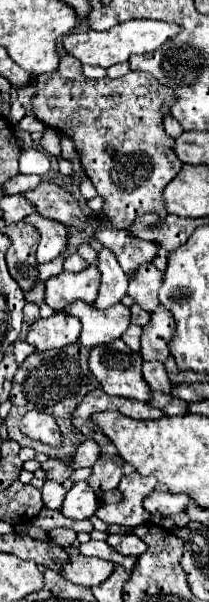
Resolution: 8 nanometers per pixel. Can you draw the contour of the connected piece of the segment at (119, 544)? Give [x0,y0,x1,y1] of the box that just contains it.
[107,534,147,558]

